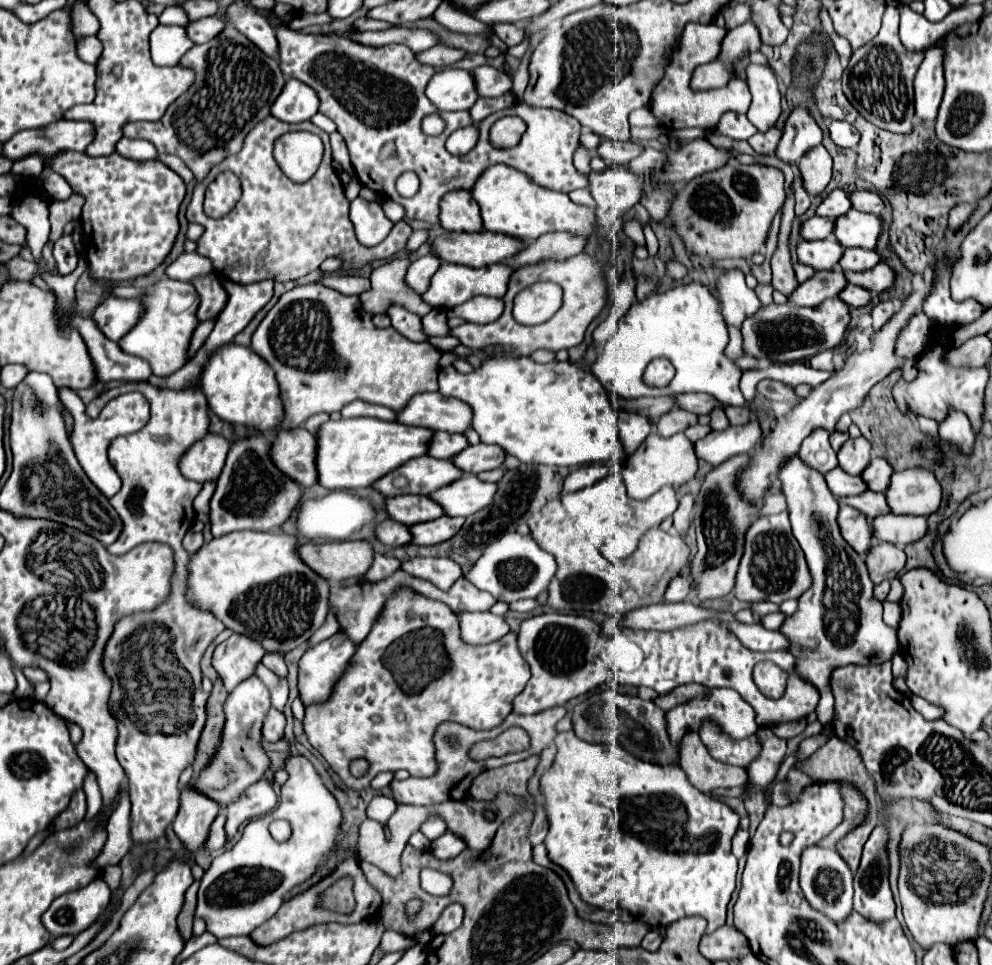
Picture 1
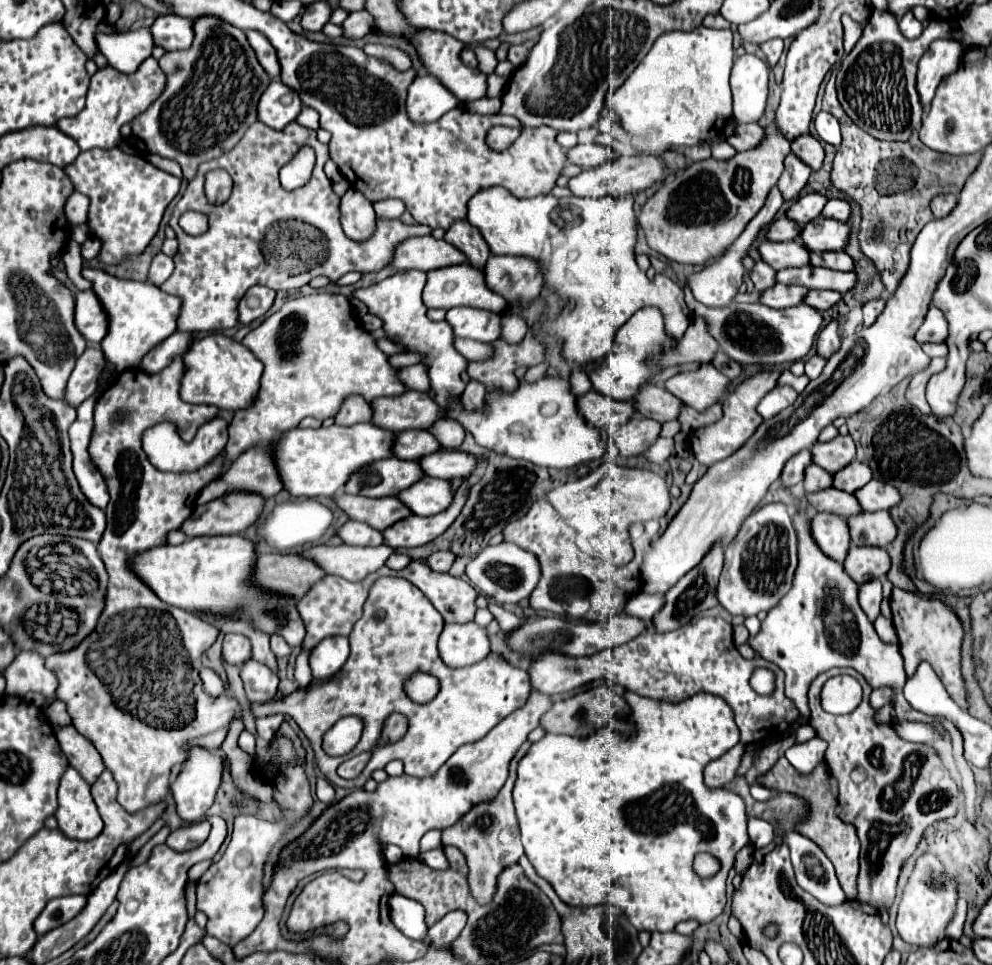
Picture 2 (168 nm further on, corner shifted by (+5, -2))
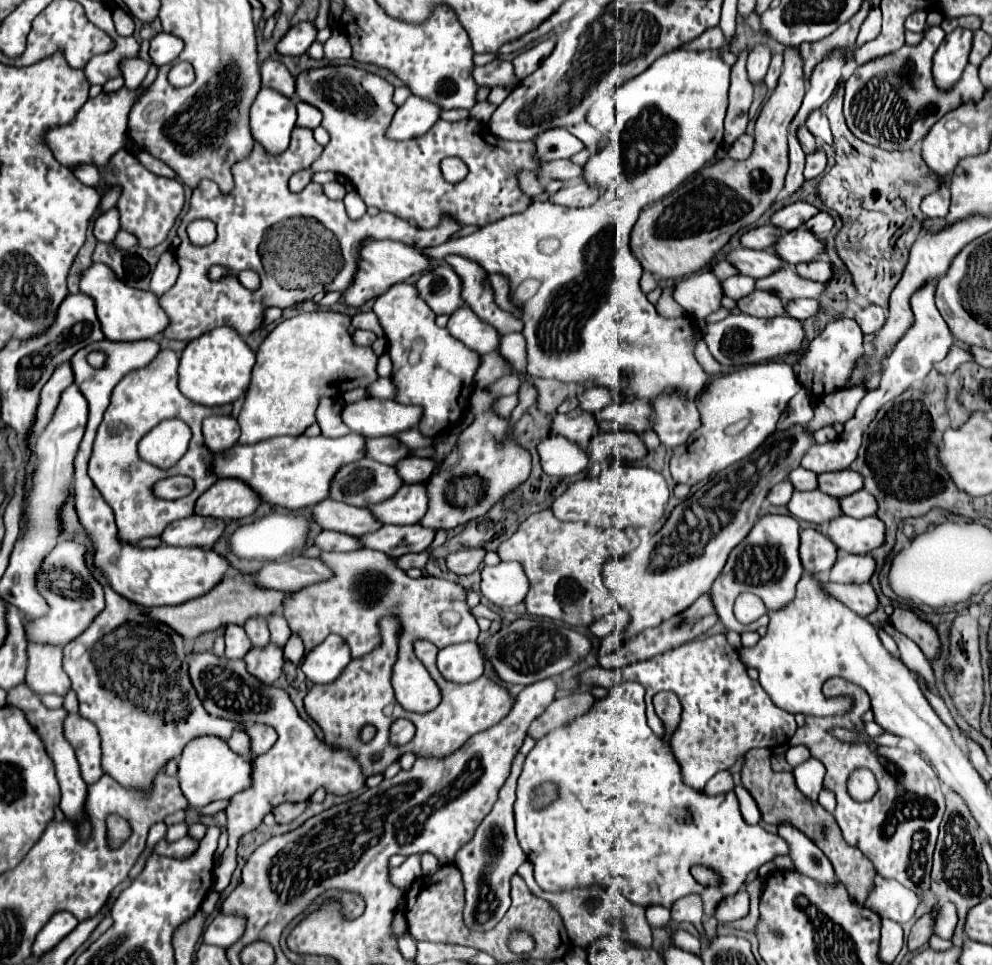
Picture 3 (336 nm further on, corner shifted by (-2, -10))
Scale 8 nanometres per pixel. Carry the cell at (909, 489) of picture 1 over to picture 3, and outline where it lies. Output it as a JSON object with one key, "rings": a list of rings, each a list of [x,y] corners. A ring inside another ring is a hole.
{"rings":[[[859,490],[857,494],[845,496],[839,502],[841,502],[841,510],[853,518],[873,516],[873,514],[877,514],[877,508],[879,508],[877,498],[873,494],[869,494],[867,490]]]}

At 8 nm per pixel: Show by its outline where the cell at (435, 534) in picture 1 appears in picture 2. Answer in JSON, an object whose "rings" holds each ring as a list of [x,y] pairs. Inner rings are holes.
{"rings":[[[462,488],[460,492],[454,496],[454,502],[450,508],[446,508],[442,514],[434,514],[434,516],[428,516],[428,518],[422,518],[422,516],[410,516],[410,518],[404,518],[404,520],[398,520],[394,526],[388,526],[384,532],[382,532],[382,538],[384,538],[384,544],[386,546],[392,546],[392,548],[414,548],[414,546],[424,546],[428,542],[432,542],[436,536],[440,536],[454,520],[456,516],[460,514],[462,506],[464,506],[464,496],[462,496]]]}

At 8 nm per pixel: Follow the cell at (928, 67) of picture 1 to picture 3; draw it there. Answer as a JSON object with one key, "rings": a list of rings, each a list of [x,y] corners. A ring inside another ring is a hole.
{"rings":[[[957,28],[945,36],[939,50],[933,56],[933,80],[939,90],[951,90],[967,66],[973,32]]]}

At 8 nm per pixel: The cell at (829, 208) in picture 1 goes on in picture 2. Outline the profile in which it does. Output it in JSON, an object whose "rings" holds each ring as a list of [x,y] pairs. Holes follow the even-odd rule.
{"rings":[[[816,192],[806,194],[806,196],[798,198],[796,202],[792,202],[792,206],[786,210],[786,216],[790,220],[794,220],[798,226],[804,226],[806,222],[810,222],[810,220],[820,216],[820,212],[822,212],[826,202],[828,200],[822,194],[816,194]]]}

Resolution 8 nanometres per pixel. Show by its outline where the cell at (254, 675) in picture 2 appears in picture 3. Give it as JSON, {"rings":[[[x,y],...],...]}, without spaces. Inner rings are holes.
{"rings":[[[269,644],[265,650],[249,650],[245,656],[247,670],[263,684],[273,684],[281,676],[283,668],[283,650],[275,644]]]}

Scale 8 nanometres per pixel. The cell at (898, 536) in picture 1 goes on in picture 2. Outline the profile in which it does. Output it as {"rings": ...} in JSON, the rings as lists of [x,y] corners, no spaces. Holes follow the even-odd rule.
{"rings":[[[862,512],[846,518],[850,530],[850,542],[856,546],[886,548],[894,536],[896,526],[888,512]]]}

